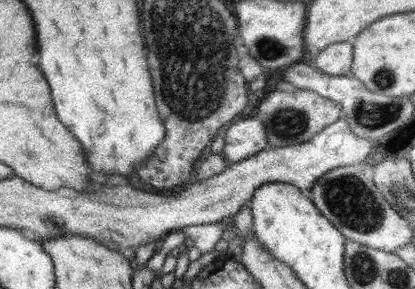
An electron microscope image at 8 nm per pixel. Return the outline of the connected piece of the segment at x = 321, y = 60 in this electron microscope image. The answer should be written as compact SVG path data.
M352 41L336 42L316 55L316 68L330 76L348 76L351 73L352 63Z

